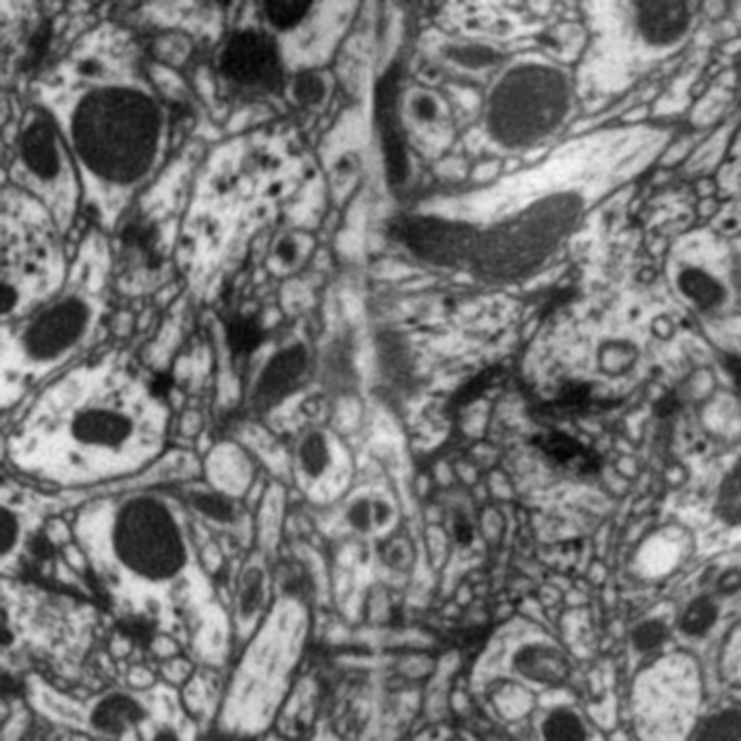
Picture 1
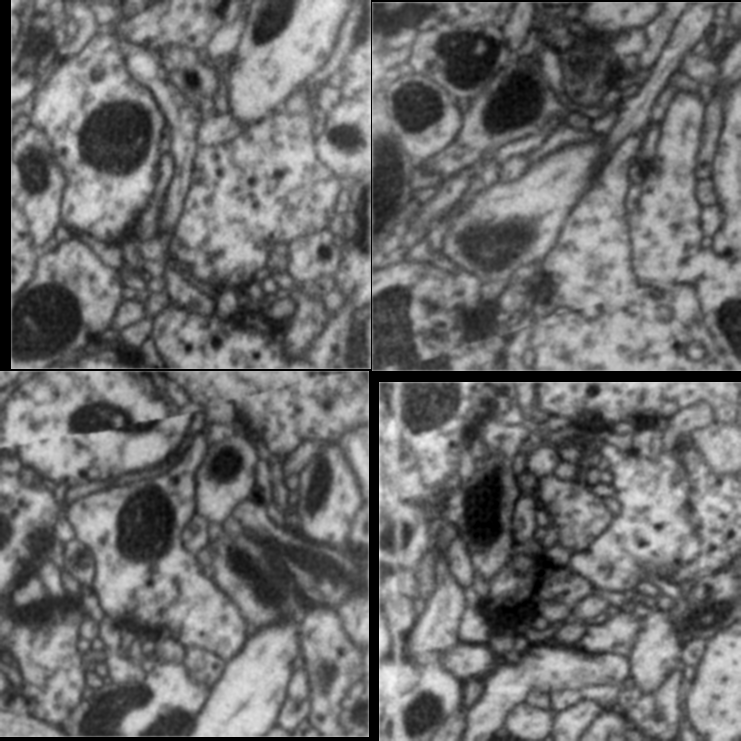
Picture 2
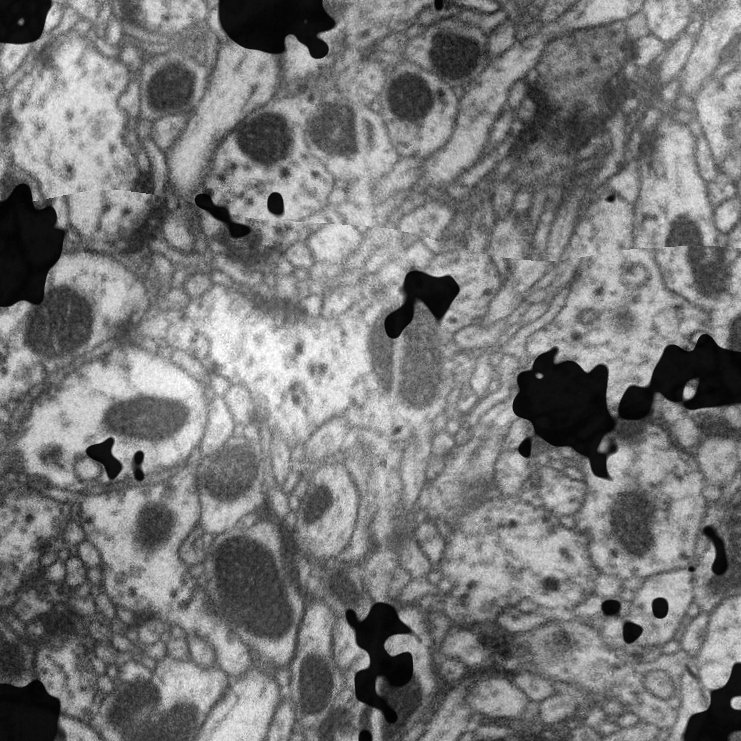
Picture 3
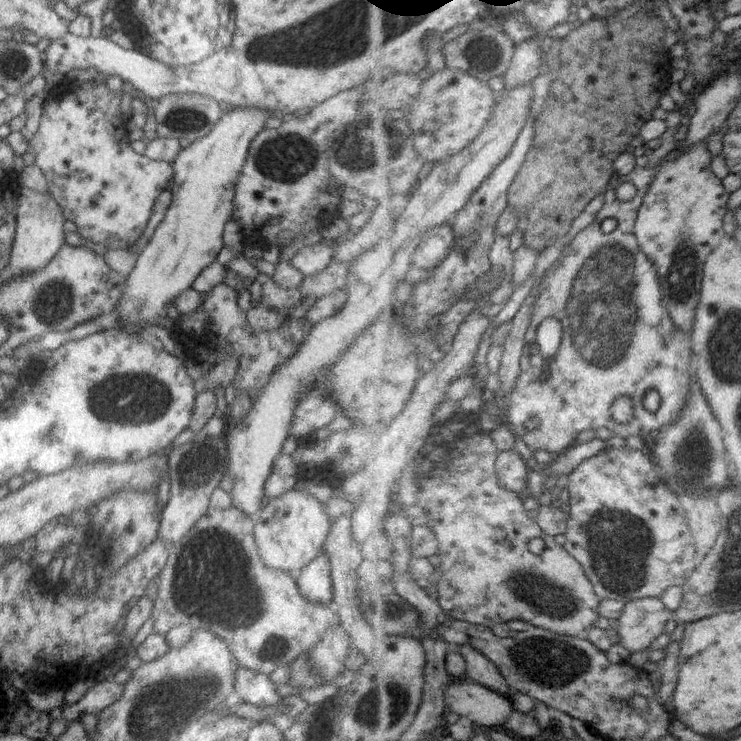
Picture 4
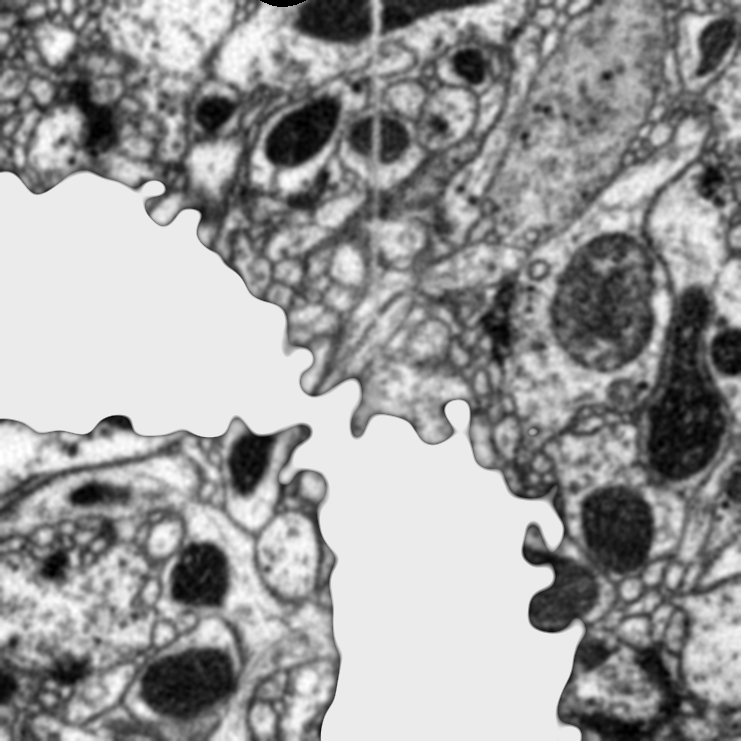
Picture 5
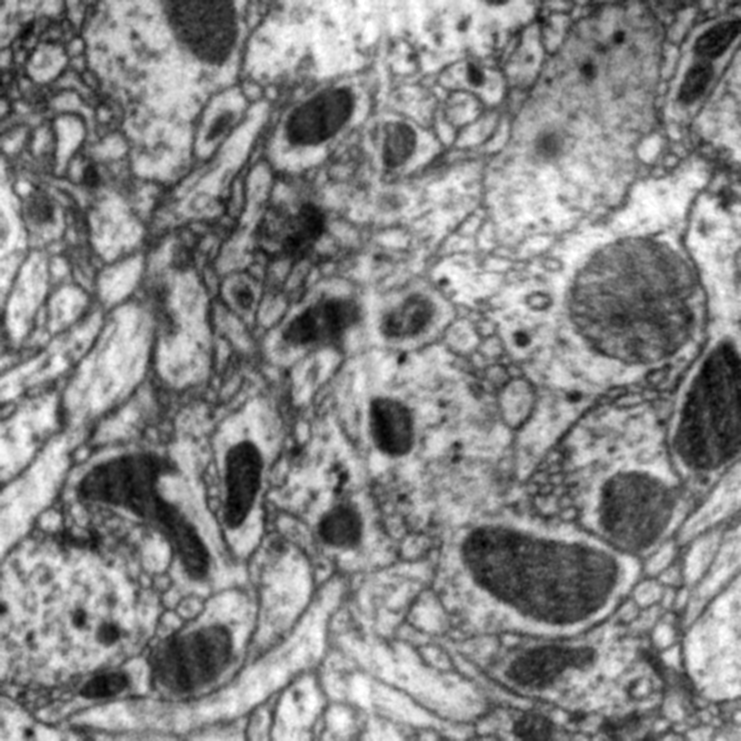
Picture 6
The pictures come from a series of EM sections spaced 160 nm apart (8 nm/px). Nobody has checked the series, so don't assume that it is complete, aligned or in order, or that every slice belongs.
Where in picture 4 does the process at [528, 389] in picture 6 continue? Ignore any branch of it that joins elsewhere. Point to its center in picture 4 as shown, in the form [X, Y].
[514, 471]

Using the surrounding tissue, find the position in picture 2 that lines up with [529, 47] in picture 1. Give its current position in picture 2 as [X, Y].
[524, 38]

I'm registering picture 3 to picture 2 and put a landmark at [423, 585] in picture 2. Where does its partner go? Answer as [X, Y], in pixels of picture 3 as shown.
[405, 569]

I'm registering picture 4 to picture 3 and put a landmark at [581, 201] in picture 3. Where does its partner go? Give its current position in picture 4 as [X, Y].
[593, 192]

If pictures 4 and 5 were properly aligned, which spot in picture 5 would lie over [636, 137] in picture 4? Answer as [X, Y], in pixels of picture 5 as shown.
[633, 131]

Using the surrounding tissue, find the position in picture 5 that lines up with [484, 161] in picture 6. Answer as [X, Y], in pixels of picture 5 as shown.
[483, 164]

